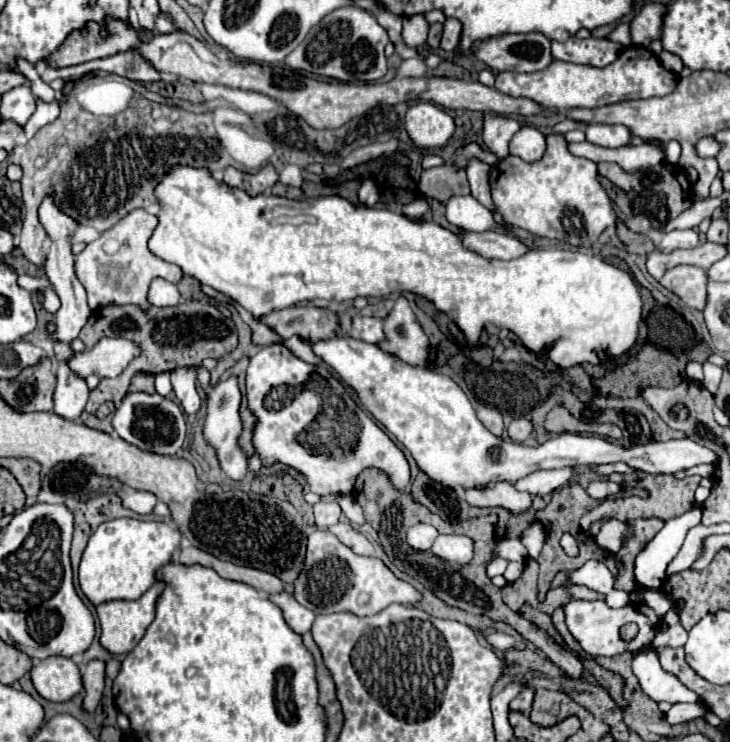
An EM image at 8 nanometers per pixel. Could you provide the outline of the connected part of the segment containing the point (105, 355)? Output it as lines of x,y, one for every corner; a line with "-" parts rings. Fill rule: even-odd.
102,338
94,348
84,354
76,354
70,362
70,368
78,372
82,378
88,374
96,376
118,376
124,366
138,354
138,348
132,342
124,342
120,338

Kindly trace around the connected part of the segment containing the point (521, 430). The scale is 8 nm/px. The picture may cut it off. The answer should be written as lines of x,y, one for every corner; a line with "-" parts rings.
516,418
510,426
508,426
508,436
514,440
514,442
524,442
530,434
534,432
534,426
528,418

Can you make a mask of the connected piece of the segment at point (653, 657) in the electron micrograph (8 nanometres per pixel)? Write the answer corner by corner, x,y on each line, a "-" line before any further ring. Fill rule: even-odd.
652,648
640,650
634,656
632,662
632,670
636,674
636,678
640,680
642,690
656,702
682,702
682,700
690,700
690,702
698,702
696,694
692,694
692,690
684,690
684,686
680,686
680,682
676,682
676,678
672,678
672,674
664,672
660,662
658,662
658,654

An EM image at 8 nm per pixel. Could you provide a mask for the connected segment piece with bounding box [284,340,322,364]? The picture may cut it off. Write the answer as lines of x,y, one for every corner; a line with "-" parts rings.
286,340
284,344
286,344
298,358
302,358
302,360
306,360
306,362
310,362
310,364
318,364
318,362
322,362
320,358
316,358
316,356
312,354
310,344
304,342
304,340

